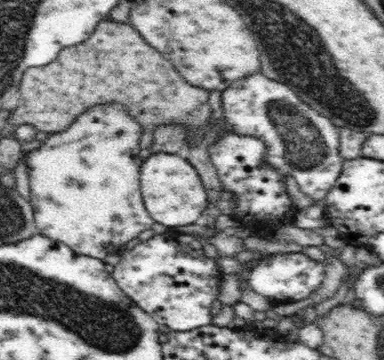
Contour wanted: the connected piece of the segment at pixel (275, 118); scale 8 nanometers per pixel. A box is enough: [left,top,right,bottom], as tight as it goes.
[219,72,342,229]

